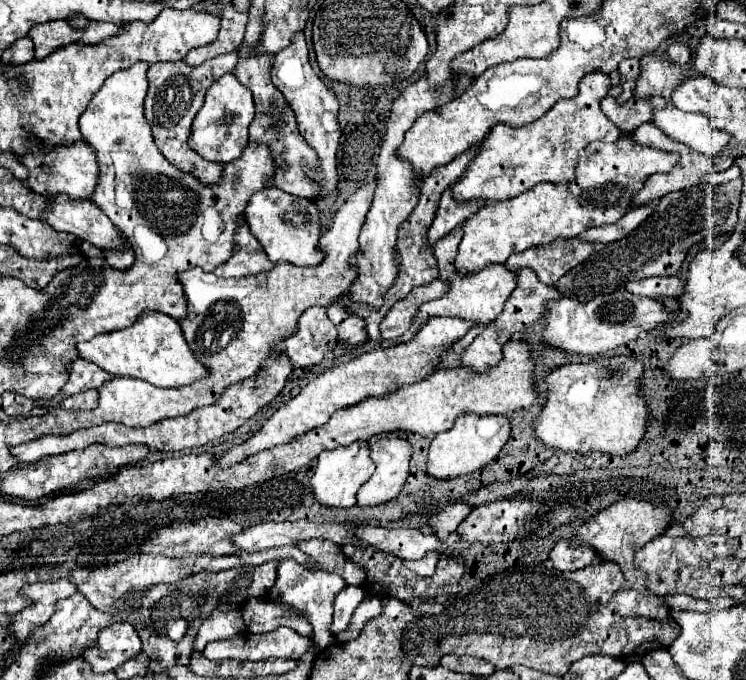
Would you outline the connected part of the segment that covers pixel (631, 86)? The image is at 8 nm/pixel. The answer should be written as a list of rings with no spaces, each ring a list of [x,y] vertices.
[[[626,59],[626,61],[622,61],[618,71],[620,71],[620,77],[622,77],[620,83],[624,87],[624,91],[618,97],[618,101],[624,103],[624,101],[628,101],[632,97],[632,91],[636,89],[636,79],[640,75],[640,59]]]

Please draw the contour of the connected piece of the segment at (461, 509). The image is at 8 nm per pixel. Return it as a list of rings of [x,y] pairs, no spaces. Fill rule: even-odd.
[[[456,501],[456,503],[448,503],[444,509],[440,509],[436,515],[432,515],[428,519],[428,527],[432,529],[432,533],[446,543],[448,535],[452,535],[456,531],[456,527],[466,519],[466,515],[472,511],[472,507],[464,501]]]

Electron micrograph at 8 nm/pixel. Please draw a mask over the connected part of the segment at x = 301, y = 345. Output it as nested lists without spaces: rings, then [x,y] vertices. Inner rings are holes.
[[[310,307],[300,317],[298,333],[284,341],[296,369],[320,363],[336,347],[336,327],[326,317],[326,307]]]

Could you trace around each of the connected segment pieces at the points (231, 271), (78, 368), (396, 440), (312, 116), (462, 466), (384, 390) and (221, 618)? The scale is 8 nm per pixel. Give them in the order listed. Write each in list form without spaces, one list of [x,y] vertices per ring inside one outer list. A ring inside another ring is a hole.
[[[240,227],[236,233],[236,251],[234,255],[220,267],[214,269],[218,277],[244,277],[258,275],[270,271],[274,263],[266,257],[258,239],[250,233],[248,227]]]
[[[76,359],[72,365],[70,365],[70,379],[68,383],[60,389],[58,397],[48,401],[50,405],[60,405],[68,395],[76,395],[80,391],[88,391],[88,389],[100,389],[104,383],[110,383],[112,377],[102,371],[100,367],[96,367],[92,361],[86,361],[86,359]]]
[[[384,437],[384,439],[378,439],[372,445],[370,457],[376,463],[376,471],[360,487],[358,505],[380,505],[380,503],[394,499],[400,493],[400,489],[404,487],[406,477],[408,477],[408,463],[410,463],[410,457],[412,457],[412,445],[406,439],[400,439],[400,437]]]
[[[298,33],[290,47],[278,51],[274,55],[274,67],[272,67],[272,83],[284,93],[286,101],[290,103],[296,121],[298,121],[298,131],[300,135],[308,141],[310,147],[314,147],[320,165],[318,169],[306,169],[306,175],[320,185],[320,195],[328,197],[336,191],[338,187],[338,171],[336,171],[336,151],[338,151],[338,141],[340,141],[340,125],[338,125],[338,99],[334,91],[330,91],[324,81],[314,73],[308,61],[308,47],[304,41],[304,33]]]
[[[466,413],[456,419],[454,427],[436,435],[428,453],[428,475],[438,479],[452,479],[458,475],[474,473],[490,463],[510,439],[510,421],[502,415],[476,415]]]
[[[436,317],[428,319],[424,327],[406,343],[398,343],[388,349],[374,349],[368,353],[362,353],[354,357],[348,363],[342,363],[322,375],[318,375],[314,381],[310,381],[296,397],[292,397],[288,403],[284,403],[264,425],[260,431],[256,431],[248,441],[224,451],[216,457],[216,467],[228,469],[236,463],[242,463],[246,457],[272,449],[276,445],[290,443],[292,439],[312,431],[314,427],[324,425],[334,411],[340,407],[352,407],[366,397],[386,397],[392,391],[398,391],[404,385],[418,383],[420,379],[426,379],[438,369],[438,363],[446,351],[450,351],[470,329],[474,323],[468,323],[464,319],[450,319],[450,317]]]
[[[216,611],[212,613],[200,627],[194,641],[194,651],[203,652],[205,646],[212,641],[230,639],[232,635],[244,629],[242,613],[240,611]]]

